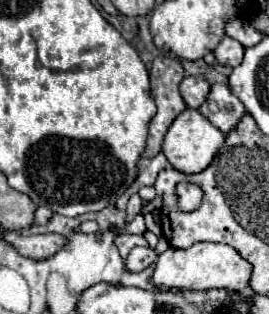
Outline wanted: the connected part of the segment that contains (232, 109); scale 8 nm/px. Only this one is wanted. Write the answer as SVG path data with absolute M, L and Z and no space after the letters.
M213 84L199 112L223 134L229 134L245 116L245 106L239 102L239 98L231 94L227 84Z

